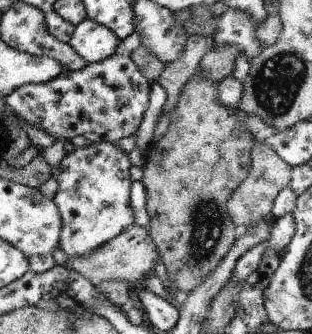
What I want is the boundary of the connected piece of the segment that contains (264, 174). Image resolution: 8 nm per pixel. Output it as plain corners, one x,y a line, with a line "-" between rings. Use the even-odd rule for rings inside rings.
255,143
253,149
253,167
250,168
250,173
246,177
246,180
243,181
241,187
233,193
229,199
229,203
227,203
231,221
234,221
236,226
253,227
261,219
272,217
274,201
277,199
277,195
285,187
289,186
291,170
292,166
283,161
269,145

